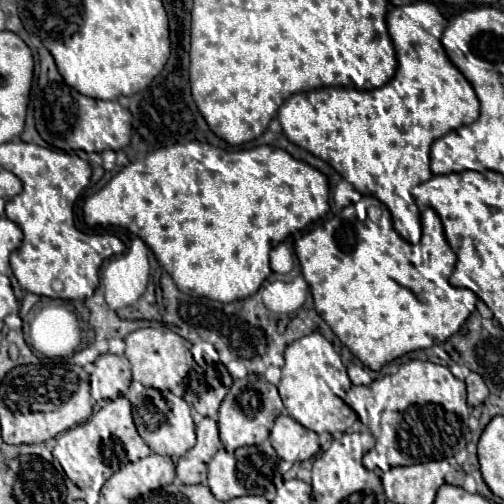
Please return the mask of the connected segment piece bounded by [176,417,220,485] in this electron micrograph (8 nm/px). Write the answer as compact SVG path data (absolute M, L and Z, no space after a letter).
M204 417L196 425L196 445L178 459L176 475L182 483L206 483L206 465L218 451L218 427L216 421L210 417Z

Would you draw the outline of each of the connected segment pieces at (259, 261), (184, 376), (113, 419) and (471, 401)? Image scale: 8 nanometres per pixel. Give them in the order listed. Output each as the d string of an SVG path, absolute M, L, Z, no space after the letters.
M192 141L156 149L144 159L126 165L100 191L86 199L84 221L88 225L126 227L152 249L158 263L172 275L180 291L220 303L232 303L254 295L262 281L272 273L268 255L274 245L328 213L328 195L326 175L296 161L282 149L264 145L228 153L212 149L208 143Z
M168 327L138 329L138 331L132 331L124 341L126 341L126 359L132 365L132 379L134 381L131 380L129 389L133 396L138 397L146 387L160 391L162 397L166 393L174 393L178 397L183 396L188 388L189 370L191 368L202 370L192 357L191 344L186 339L182 339L180 335L176 335L174 331L170 331Z
M118 397L104 405L98 413L94 413L86 423L72 427L56 437L54 457L60 461L64 473L68 479L78 485L80 489L94 489L100 491L100 487L106 483L106 479L118 469L118 453L124 451L126 441L142 441L130 413L130 401L126 397Z
M470 373L466 379L464 379L466 387L468 387L468 405L470 407L476 407L476 405L482 405L488 397L488 387L486 383L482 381L480 375L476 373Z

